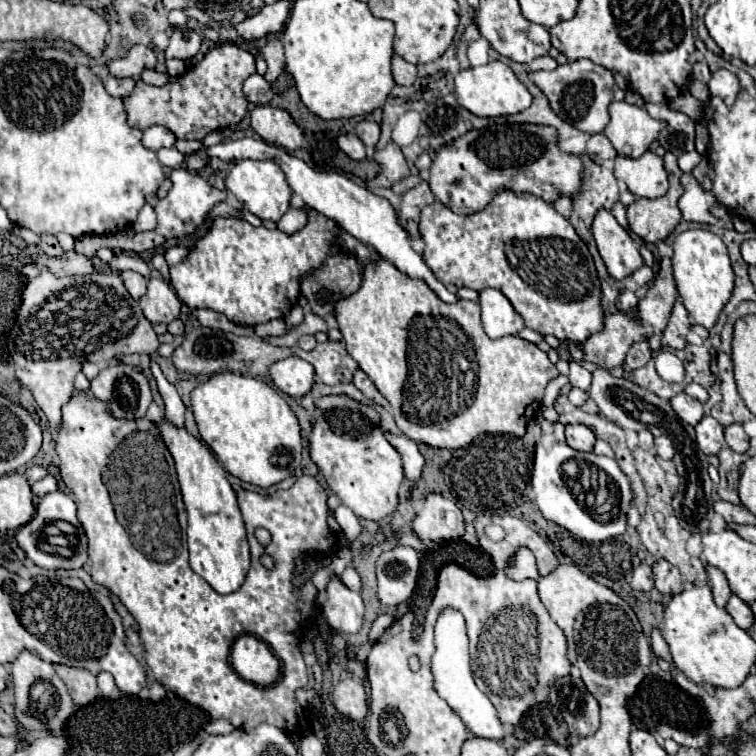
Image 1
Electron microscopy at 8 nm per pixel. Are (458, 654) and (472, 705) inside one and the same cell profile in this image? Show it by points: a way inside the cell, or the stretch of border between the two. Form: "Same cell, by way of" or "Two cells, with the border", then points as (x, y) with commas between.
Same cell, by way of (458, 680)

